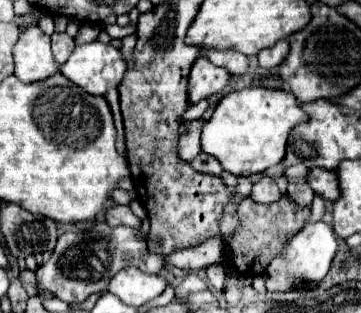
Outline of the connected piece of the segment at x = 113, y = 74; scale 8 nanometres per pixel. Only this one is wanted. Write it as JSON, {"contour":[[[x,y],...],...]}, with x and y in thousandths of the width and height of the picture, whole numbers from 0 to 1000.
{"contour":[[[255,131],[216,144],[166,227],[233,291],[255,304],[288,304],[305,278],[332,272],[349,227],[349,195],[310,144]]]}

